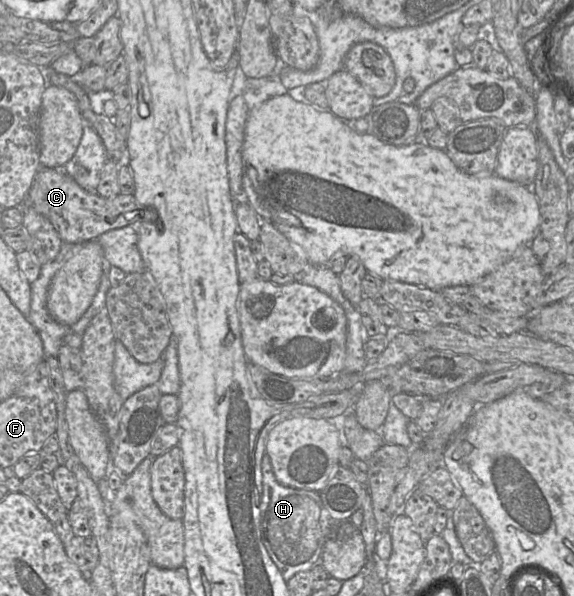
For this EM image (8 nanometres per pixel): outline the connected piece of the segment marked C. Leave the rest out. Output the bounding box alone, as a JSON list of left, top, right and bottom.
[27,167,141,243]

